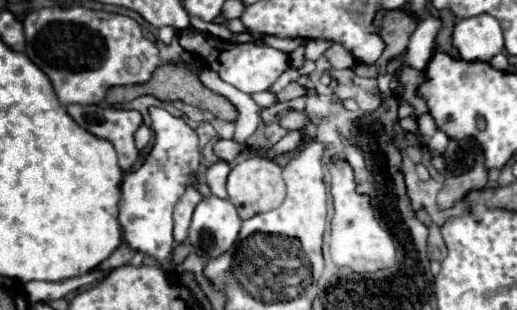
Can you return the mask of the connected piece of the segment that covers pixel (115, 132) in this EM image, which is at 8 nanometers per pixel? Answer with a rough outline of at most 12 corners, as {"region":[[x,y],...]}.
{"region":[[68,105],[88,133],[116,147],[122,171],[136,159],[138,111]]}

